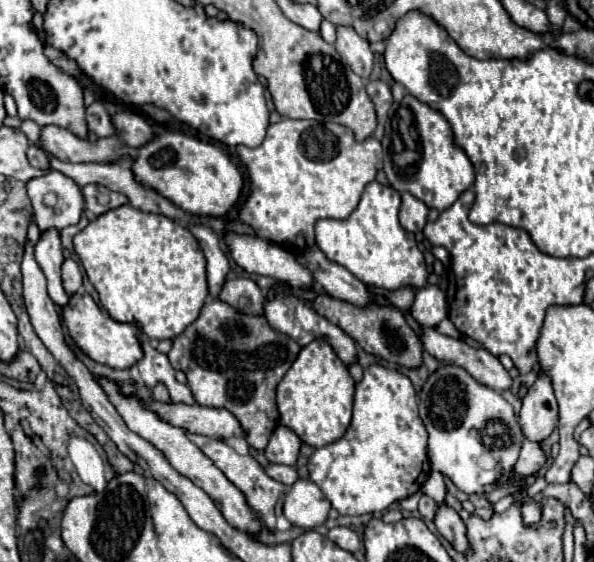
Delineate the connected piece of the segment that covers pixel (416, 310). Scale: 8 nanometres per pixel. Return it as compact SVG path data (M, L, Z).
M425 286L417 290L415 300L409 308L409 314L423 328L435 328L447 316L445 294L437 286Z

